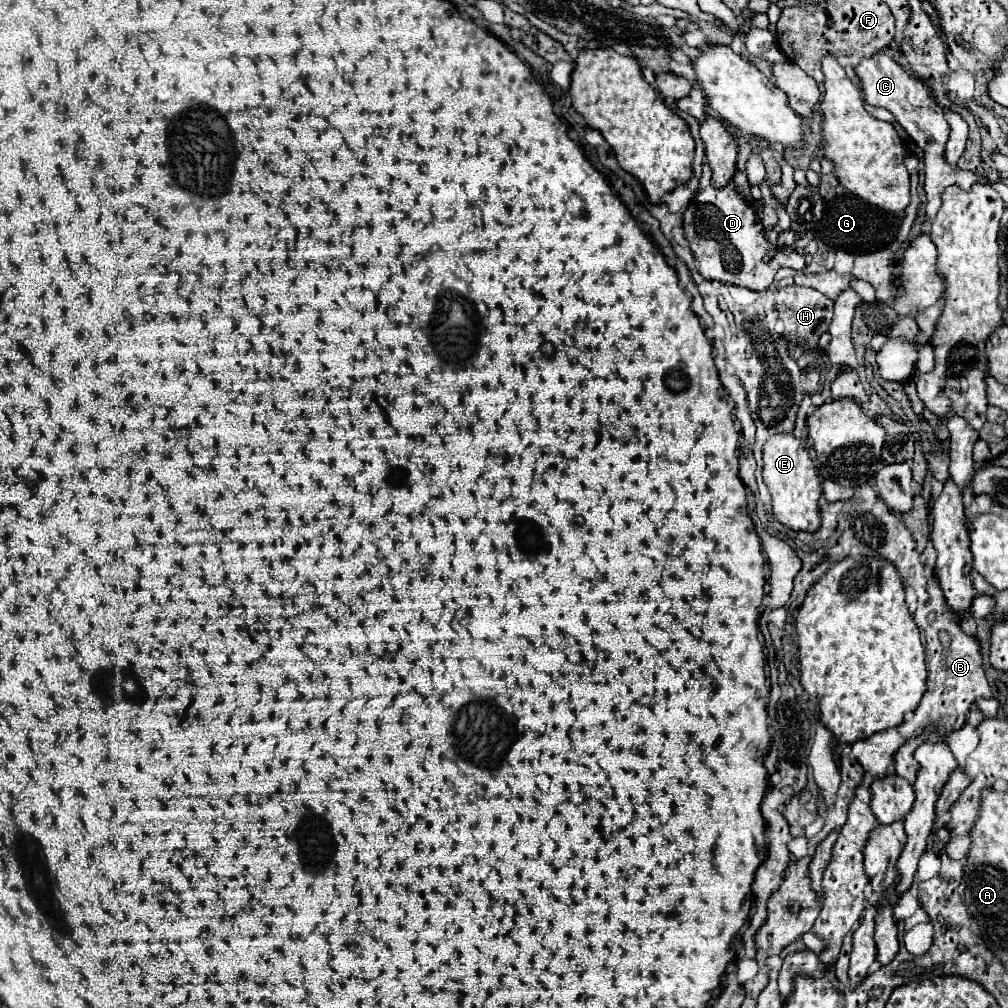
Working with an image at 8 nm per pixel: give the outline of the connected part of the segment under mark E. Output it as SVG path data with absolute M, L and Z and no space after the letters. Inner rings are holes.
M774 435L764 445L764 483L772 495L774 519L792 531L818 531L820 511L818 499L822 497L822 485L816 473L816 465L802 441L794 435Z

